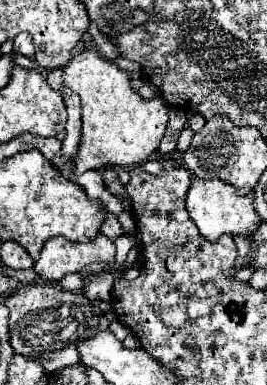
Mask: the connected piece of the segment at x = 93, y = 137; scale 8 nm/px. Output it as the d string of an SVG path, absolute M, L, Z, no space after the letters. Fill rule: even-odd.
M84 48L80 54L72 56L64 68L64 84L76 92L82 102L82 144L74 162L76 174L106 166L140 164L154 154L164 136L170 108L162 96L144 100L132 88L130 74L92 48Z

